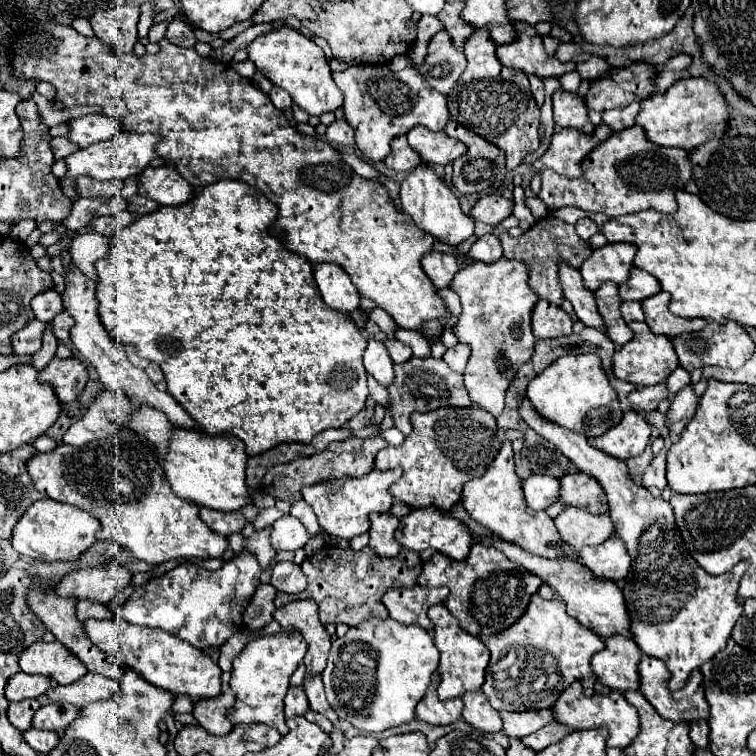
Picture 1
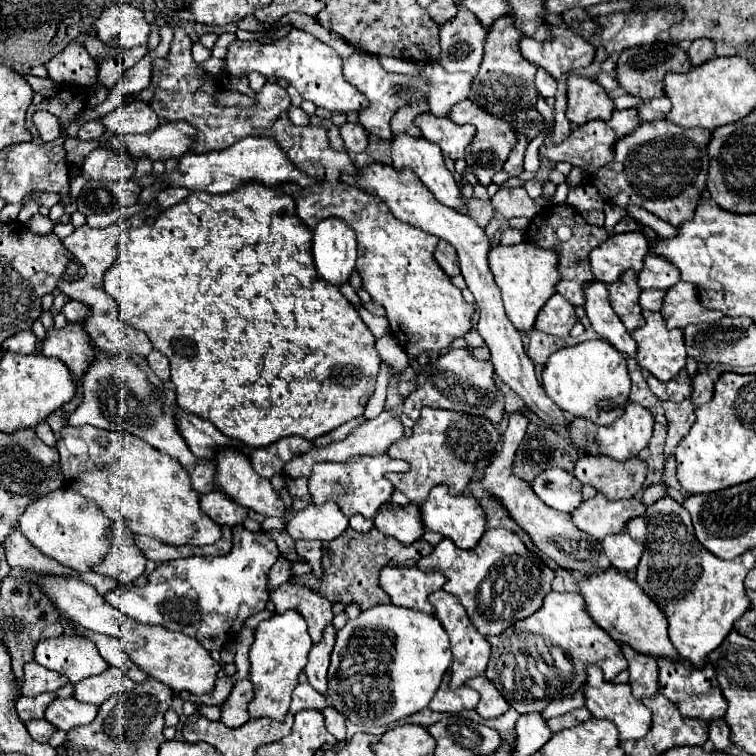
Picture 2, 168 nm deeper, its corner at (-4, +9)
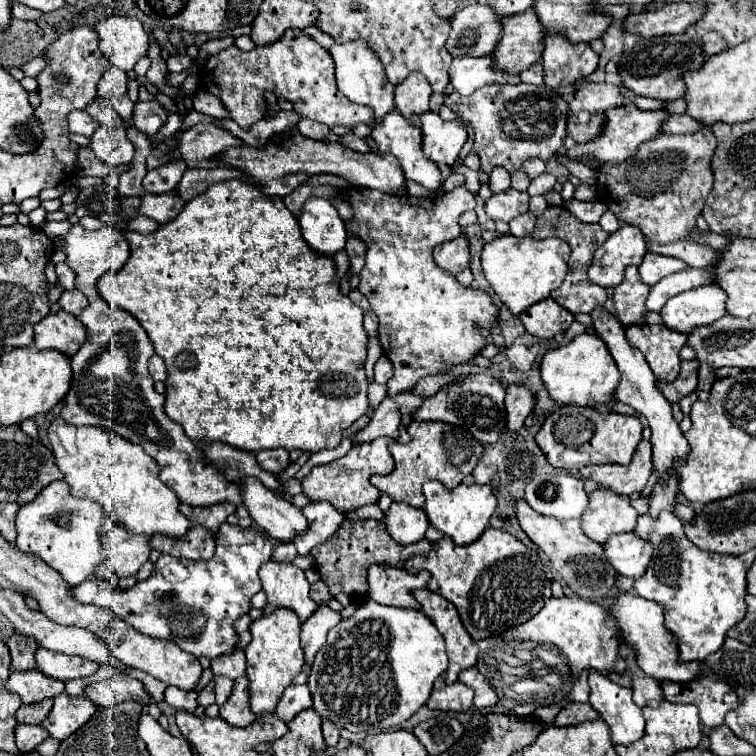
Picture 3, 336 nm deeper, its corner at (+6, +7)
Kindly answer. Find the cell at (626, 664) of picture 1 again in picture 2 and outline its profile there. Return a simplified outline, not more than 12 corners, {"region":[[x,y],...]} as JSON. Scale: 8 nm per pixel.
{"region":[[628,646],[632,694],[638,700],[658,694],[656,658]]}

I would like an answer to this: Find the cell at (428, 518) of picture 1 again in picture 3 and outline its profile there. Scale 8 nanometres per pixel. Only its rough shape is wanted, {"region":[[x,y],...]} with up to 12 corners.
{"region":[[424,484],[430,526],[468,546],[496,508],[490,486]]}

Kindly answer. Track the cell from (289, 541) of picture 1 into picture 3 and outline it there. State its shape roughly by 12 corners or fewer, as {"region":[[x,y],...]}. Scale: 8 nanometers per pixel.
{"region":[[326,500],[302,508],[306,534],[292,540],[298,554],[310,554],[344,522]]}

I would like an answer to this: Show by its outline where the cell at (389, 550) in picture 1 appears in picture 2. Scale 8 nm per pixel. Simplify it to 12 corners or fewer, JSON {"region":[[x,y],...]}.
{"region":[[382,504],[374,524],[404,546],[426,532],[420,506]]}

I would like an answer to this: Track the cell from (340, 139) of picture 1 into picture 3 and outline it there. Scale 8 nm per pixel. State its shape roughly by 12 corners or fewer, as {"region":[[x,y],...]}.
{"region":[[354,134],[342,136],[340,144],[354,152],[368,152],[368,144]]}

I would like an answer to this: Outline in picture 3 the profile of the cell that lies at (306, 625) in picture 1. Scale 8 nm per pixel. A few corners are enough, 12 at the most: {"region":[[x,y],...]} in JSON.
{"region":[[294,564],[260,568],[264,614],[284,606],[310,618],[318,604]]}

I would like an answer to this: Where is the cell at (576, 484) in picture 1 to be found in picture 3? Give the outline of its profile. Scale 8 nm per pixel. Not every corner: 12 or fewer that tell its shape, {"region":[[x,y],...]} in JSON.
{"region":[[648,446],[628,466],[602,464],[580,470],[582,480],[620,496],[644,490],[652,470]]}

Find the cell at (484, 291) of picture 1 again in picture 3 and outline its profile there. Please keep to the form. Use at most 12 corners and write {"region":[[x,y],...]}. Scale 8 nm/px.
{"region":[[558,238],[484,244],[482,270],[514,316],[568,270]]}

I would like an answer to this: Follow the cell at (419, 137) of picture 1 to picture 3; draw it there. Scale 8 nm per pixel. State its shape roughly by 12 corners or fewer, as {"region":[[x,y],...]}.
{"region":[[434,112],[420,122],[424,156],[452,166],[468,140]]}

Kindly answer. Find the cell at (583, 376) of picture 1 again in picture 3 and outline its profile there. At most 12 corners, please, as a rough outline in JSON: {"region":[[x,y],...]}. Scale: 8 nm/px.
{"region":[[580,334],[542,356],[554,402],[608,404],[620,374],[606,344]]}

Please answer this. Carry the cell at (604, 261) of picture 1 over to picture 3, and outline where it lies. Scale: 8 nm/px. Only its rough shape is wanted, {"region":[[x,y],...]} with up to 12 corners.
{"region":[[624,224],[594,252],[588,278],[602,288],[640,266],[644,234]]}

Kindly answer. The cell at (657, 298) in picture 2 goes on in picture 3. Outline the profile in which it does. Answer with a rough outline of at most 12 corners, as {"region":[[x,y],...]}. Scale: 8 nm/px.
{"region":[[688,268],[652,286],[646,310],[660,312],[668,298],[710,284],[710,272]]}

